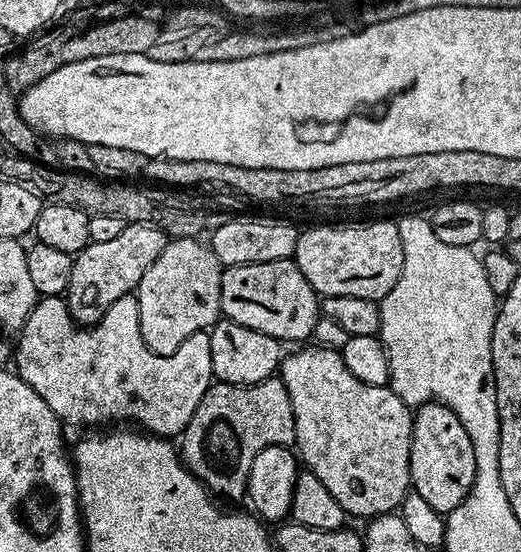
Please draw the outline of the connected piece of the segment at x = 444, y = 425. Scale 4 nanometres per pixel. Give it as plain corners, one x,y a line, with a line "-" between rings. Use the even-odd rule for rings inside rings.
430,402
416,409
409,463
409,483
431,505
431,510
447,514
467,498
475,482
475,450
456,414
447,405

